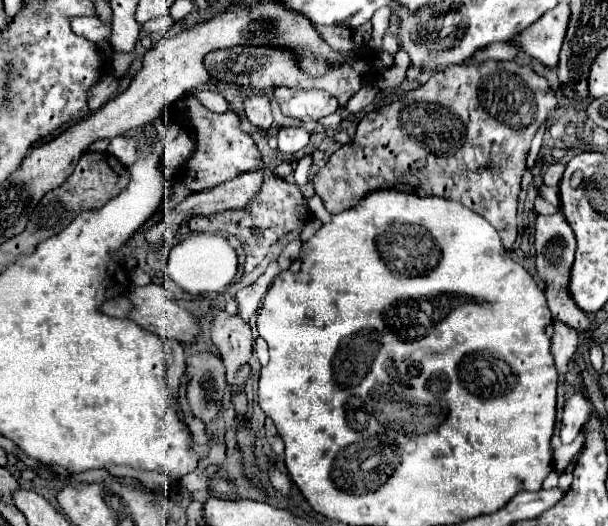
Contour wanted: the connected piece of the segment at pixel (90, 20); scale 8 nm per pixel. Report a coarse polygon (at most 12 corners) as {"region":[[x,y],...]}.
{"region":[[76,16],[70,26],[92,42],[110,38],[96,16]]}

